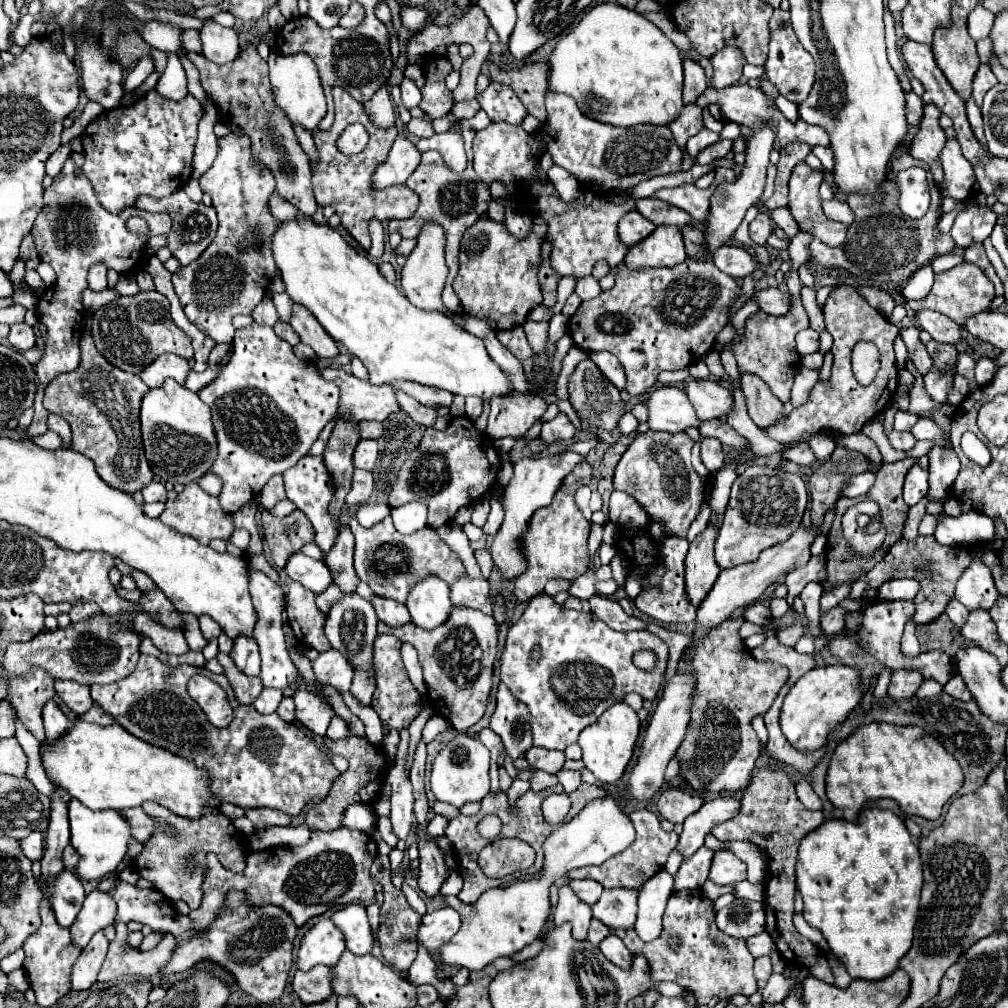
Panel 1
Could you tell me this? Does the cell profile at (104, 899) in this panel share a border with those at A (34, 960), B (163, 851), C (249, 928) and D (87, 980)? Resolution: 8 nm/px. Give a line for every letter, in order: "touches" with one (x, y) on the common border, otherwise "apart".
A: touches (72, 939)
B: apart
C: touches (115, 905)
D: touches (92, 937)

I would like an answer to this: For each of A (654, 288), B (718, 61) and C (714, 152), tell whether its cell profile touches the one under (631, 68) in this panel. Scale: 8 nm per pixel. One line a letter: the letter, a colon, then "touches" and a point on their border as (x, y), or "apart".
A: apart
B: apart
C: apart

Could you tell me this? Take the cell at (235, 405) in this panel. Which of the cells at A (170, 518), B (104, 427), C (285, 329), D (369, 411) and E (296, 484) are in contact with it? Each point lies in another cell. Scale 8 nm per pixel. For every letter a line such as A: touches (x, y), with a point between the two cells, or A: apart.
A: touches (222, 508)
B: apart
C: touches (281, 338)
D: touches (336, 386)
E: touches (295, 464)

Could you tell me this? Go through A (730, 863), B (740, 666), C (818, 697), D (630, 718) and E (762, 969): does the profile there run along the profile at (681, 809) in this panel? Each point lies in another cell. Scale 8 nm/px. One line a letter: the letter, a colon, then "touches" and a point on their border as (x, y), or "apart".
A: apart
B: touches (692, 789)
C: apart
D: apart
E: apart

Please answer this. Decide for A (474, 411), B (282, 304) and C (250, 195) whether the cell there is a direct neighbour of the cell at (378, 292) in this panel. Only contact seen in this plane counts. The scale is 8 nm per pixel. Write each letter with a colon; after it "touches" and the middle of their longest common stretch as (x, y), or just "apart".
A: touches (475, 397)
B: touches (289, 296)
C: touches (273, 259)

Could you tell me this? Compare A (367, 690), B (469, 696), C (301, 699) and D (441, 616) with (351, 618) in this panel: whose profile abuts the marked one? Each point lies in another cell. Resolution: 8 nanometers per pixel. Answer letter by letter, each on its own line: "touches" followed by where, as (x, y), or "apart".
A: touches (364, 668)
B: touches (376, 627)
C: apart
D: apart

